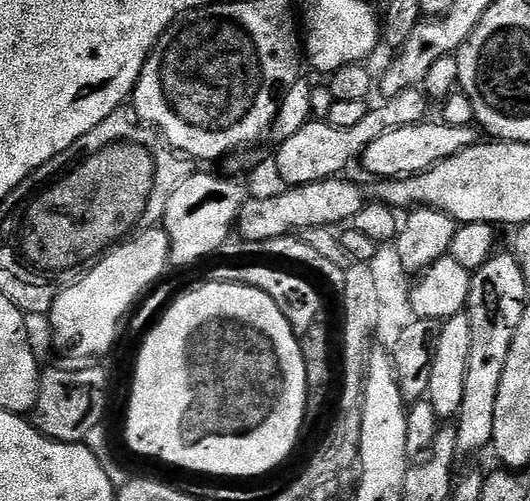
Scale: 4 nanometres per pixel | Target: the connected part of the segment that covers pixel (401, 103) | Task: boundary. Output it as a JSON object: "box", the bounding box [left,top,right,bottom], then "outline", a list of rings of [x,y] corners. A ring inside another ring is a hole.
{"box":[276,87,428,186],"outline":[[[417,87],[410,88],[407,92],[401,92],[399,96],[391,97],[385,101],[383,108],[371,107],[368,118],[351,126],[349,130],[340,130],[336,126],[326,123],[322,118],[311,118],[306,125],[302,126],[296,134],[277,145],[278,154],[276,161],[280,174],[286,186],[299,184],[315,184],[321,180],[332,180],[343,175],[342,172],[350,163],[357,161],[362,151],[393,128],[408,126],[409,124],[421,124],[427,119],[426,104],[428,97],[425,91]]]}

